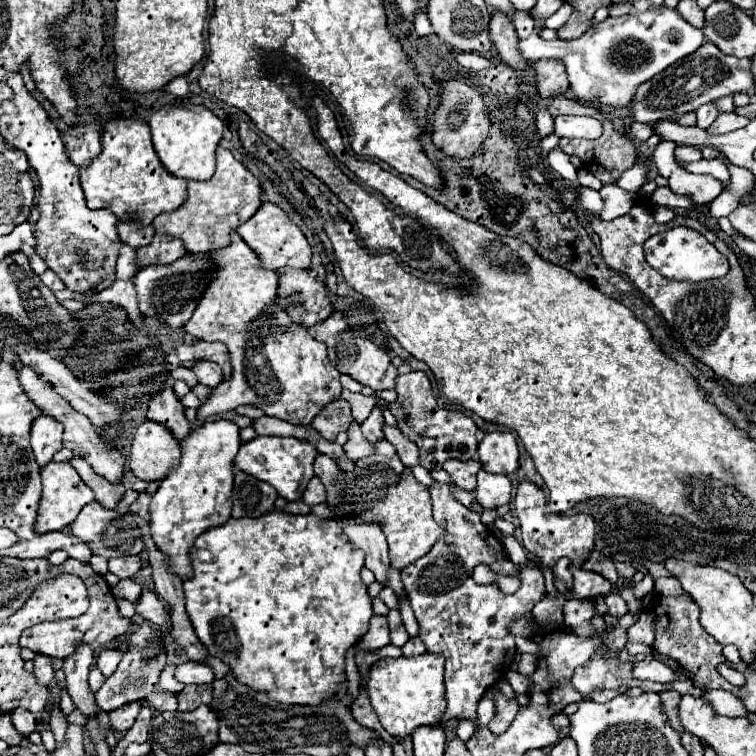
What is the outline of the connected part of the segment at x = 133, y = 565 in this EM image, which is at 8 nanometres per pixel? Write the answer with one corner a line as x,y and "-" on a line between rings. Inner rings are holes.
137,555
131,557
119,557
119,559
109,559
109,571
117,575
119,579
129,579
141,569
141,559

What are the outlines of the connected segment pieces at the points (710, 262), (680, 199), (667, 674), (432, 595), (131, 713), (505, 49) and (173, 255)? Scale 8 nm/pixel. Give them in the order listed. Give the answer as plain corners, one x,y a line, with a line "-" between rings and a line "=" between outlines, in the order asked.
663,231
647,239
645,259
663,277
673,281
707,281
725,277
729,271
727,259
697,231
=
655,189
655,193
651,195
651,201
655,205
661,205
661,207
685,207
685,209
693,209
695,205
691,203
689,197
683,197
683,195
675,195
671,189
=
647,655
645,659
637,661
633,667
633,677
635,679
649,679
649,681
658,683
669,683
678,680
679,677
671,667
667,667
665,663
657,661
655,657
=
435,481
429,493
433,499
433,517
445,531
427,555
401,569
401,581
421,625
421,641
429,653
439,653
447,659
447,711
443,721
455,717
477,723
475,709
479,699
507,673
517,653
509,623
521,615
529,615
535,603
545,597
543,573
535,565
525,565
521,569
521,589
513,595
503,595
495,583
477,585
471,575
479,563
489,565
497,575
509,575
515,565
509,561
501,539
481,523
477,513
453,497
449,483
=
137,701
137,703
127,703
127,705
123,705
123,707
115,709
115,711
111,711
111,713
109,713
111,727
113,727
115,731
127,733
127,731
133,727
139,709
141,709
141,703
=
491,9
489,33
491,33
491,41
495,43
495,47
499,51
499,59
503,63
511,65
513,69
529,67
529,63
517,51
517,31
515,31
513,23
509,21
509,17
505,17
505,13
497,13
495,9
=
159,233
159,235
155,235
151,245
137,249
137,263
141,267
159,265
159,263
173,263
185,255
187,255
185,243
179,237
169,237
165,233

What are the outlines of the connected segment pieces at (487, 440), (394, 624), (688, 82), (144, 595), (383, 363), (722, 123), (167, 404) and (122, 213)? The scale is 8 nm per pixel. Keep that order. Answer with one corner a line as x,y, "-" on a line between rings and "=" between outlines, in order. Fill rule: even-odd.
493,431
479,443
479,461
489,473
513,473
519,467
519,449
511,433
=
397,609
389,611
387,621
389,621
389,629
391,629
391,643
397,647
403,647
409,641
409,635
407,635
405,625
401,621
401,613
=
705,41
697,53
673,63
665,71
661,71
657,77
649,79
647,83
639,85
637,95
633,99
633,117
641,123
657,123
665,119
677,119
683,113
697,111
701,105
711,103
725,95
735,93
749,93
753,97
753,75
751,75
751,61
749,59
737,59
731,55
721,53
717,45
711,41
=
143,589
139,599
133,605
135,605
135,613
139,617
143,617
145,621
151,621
155,625
169,623
169,611
167,611
165,603
153,591
=
333,311
329,319
309,327
309,333
313,339
323,341
327,345
329,351
329,361
331,365
339,371
345,373
349,377
353,377
355,381
359,381
361,385
371,387
373,391
383,391
383,389
395,389
395,377
397,377
397,367
391,363
389,355
379,349
373,341
363,339
353,335
353,331
349,329
349,325
345,323
343,315
339,311
=
719,113
715,123
707,129
707,133
711,135
723,135
723,133
731,133
735,129
741,129
749,123
749,119
745,117
739,117
737,113
=
165,385
163,391
159,391
151,399
149,409
147,409
147,419
157,421
159,425
165,425
173,433
173,437
177,437
177,441
181,437
185,437
185,433
193,431
191,423
187,421
187,417
183,413
181,401
175,397
175,393
169,385
=
113,119
105,123
103,151
99,157
93,159
89,167
81,169
81,187
83,187
89,209
109,209
121,221
137,219
143,225
151,225
153,217
157,217
159,213
169,213
173,209
179,209
187,197
187,181
173,177
171,173
165,171
165,167
157,159
157,153
151,145
149,125
139,119

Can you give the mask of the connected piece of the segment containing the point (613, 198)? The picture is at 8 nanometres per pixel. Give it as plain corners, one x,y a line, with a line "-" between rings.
615,183
603,185
599,195
603,199
603,211
599,215
603,221
613,221
621,215
627,215
635,203
635,193
627,193
627,191
619,189

